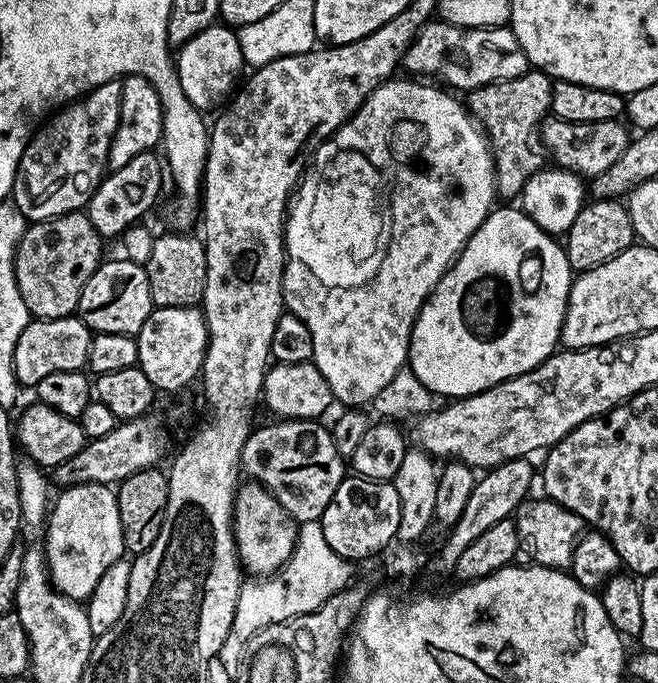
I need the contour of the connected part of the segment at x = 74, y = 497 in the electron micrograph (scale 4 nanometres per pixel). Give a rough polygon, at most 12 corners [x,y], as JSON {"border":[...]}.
{"border":[[107,484],[55,497],[42,544],[57,592],[94,594],[125,555]]}

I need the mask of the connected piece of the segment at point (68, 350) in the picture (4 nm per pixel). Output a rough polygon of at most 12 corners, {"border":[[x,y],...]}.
{"border":[[73,314],[29,319],[14,374],[34,386],[88,368],[94,333]]}

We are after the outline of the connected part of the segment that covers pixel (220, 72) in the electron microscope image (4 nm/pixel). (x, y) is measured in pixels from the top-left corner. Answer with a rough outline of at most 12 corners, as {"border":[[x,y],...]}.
{"border":[[215,24],[181,45],[177,72],[203,112],[245,67],[237,33]]}

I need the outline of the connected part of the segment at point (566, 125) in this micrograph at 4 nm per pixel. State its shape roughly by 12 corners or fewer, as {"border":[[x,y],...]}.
{"border":[[549,114],[538,140],[555,167],[602,174],[630,139],[620,120],[566,122]]}

